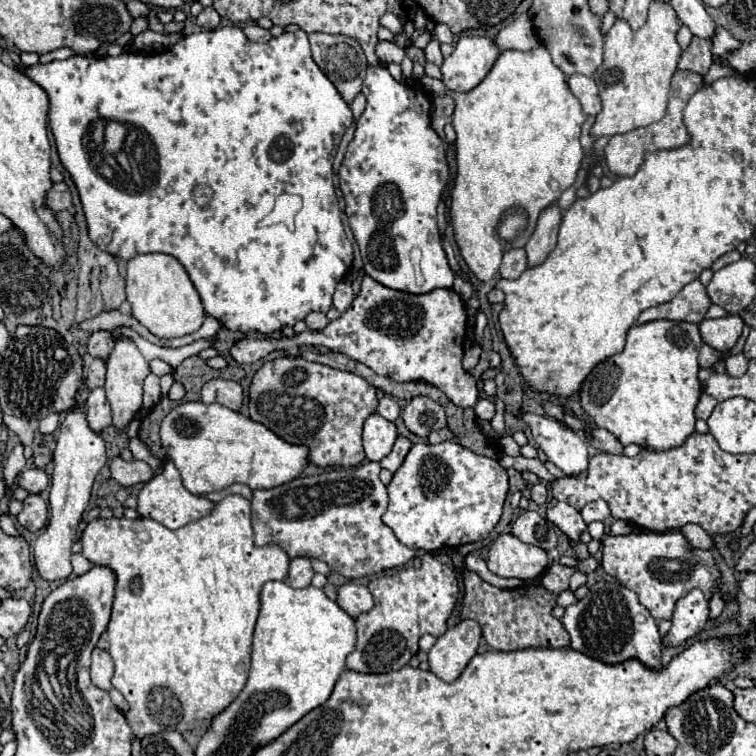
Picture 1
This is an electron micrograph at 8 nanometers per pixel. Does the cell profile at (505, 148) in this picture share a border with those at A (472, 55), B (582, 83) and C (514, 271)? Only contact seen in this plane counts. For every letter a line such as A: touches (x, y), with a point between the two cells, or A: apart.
A: touches (482, 78)
B: touches (576, 97)
C: touches (504, 254)

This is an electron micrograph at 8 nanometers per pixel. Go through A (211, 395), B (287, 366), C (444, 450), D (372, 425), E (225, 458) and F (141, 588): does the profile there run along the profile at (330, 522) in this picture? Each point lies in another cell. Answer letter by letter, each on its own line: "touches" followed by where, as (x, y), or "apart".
A: apart
B: touches (346, 467)
C: touches (389, 527)
D: touches (373, 461)
E: touches (276, 486)
F: touches (269, 543)

